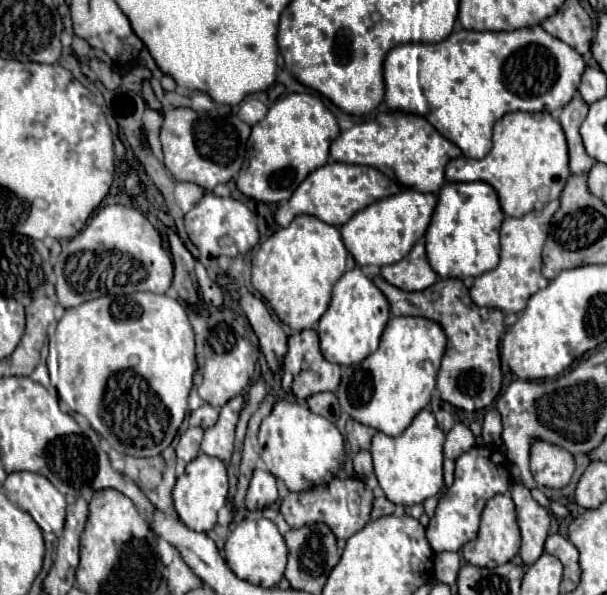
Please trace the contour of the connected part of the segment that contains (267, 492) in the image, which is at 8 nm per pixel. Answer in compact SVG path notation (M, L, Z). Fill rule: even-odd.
M255 469L245 497L247 511L261 511L277 501L277 483L269 471Z

